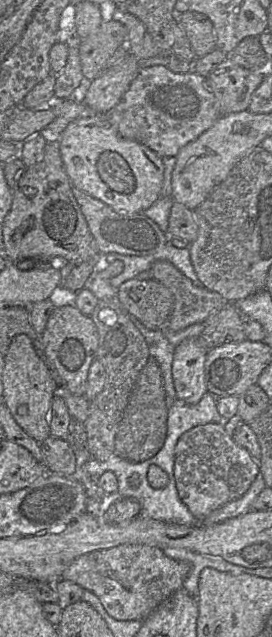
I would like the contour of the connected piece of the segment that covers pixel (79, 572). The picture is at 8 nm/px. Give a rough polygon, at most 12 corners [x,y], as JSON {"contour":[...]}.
{"contour":[[122,544],[84,554],[61,579],[116,620],[145,620],[191,564]]}

